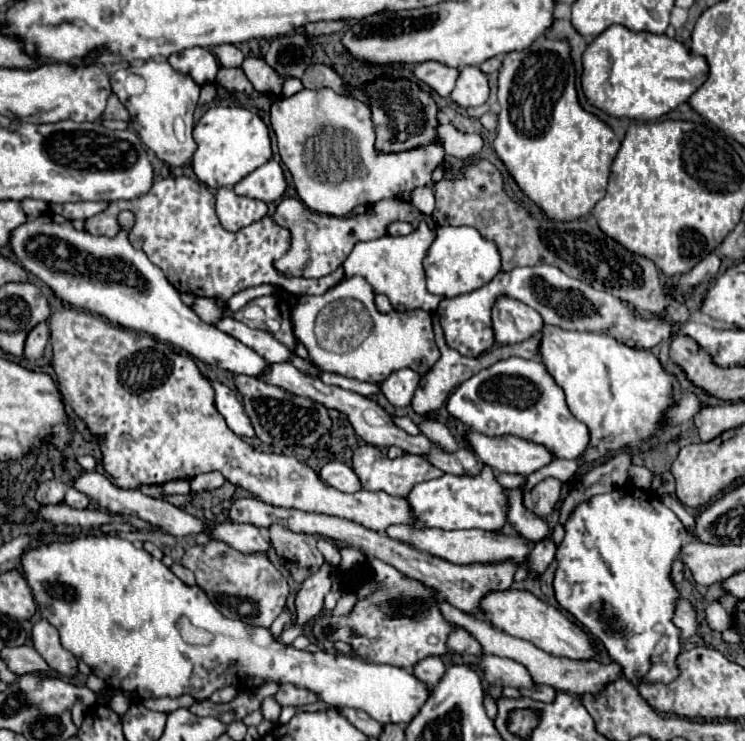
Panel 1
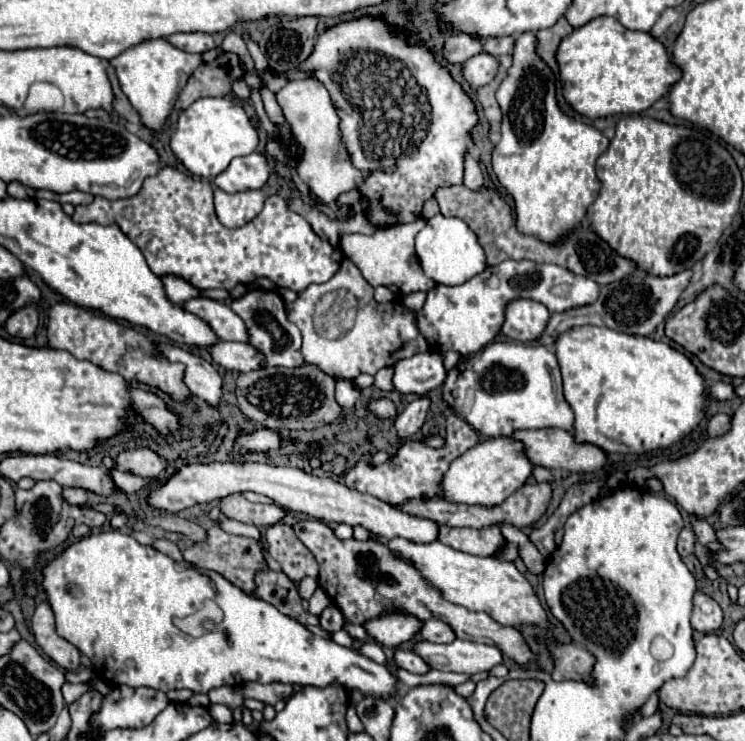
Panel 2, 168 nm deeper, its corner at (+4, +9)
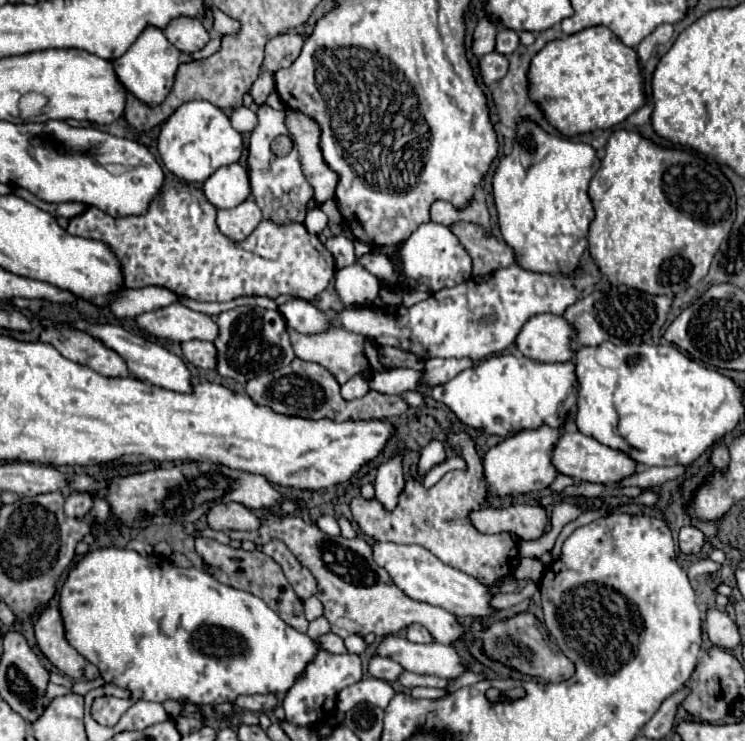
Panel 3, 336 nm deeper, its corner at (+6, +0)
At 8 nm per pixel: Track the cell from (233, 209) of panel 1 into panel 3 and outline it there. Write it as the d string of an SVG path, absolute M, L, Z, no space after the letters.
M247 198L245 202L241 202L239 206L229 208L229 210L225 210L225 208L217 210L219 230L235 242L245 240L257 228L257 224L261 220L263 220L263 214L253 198Z

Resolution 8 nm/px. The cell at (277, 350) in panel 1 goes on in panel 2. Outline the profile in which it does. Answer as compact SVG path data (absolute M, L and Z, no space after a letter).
M195 297L191 301L185 301L183 309L203 319L219 339L243 341L243 343L247 341L243 321L239 321L239 315L235 315L225 303L211 301L205 297Z

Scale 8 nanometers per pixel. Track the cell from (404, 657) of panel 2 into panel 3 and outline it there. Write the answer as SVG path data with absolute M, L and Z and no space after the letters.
M375 656L369 664L369 674L373 678L379 678L379 680L385 680L385 682L395 682L399 680L399 676L403 674L403 666L399 662L393 662L391 658L385 658L385 656Z

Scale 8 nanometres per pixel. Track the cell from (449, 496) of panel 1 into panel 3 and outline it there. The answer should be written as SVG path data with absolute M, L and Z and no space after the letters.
M541 426L539 430L519 432L489 448L483 456L483 476L487 484L487 494L505 498L545 490L557 476L557 470L551 464L551 450L559 438L559 432L561 428L553 430L549 426Z

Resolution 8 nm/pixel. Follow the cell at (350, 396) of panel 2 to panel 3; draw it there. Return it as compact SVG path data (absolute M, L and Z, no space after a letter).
M355 376L351 378L347 384L341 386L341 396L345 400L353 400L353 398L363 398L369 392L369 382L363 376Z

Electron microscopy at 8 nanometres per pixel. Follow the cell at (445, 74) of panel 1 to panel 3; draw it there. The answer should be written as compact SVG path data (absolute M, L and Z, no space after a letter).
M483 18L477 22L477 28L473 32L473 42L471 42L471 52L473 56L485 56L495 50L495 32L497 32L495 22L489 18Z

